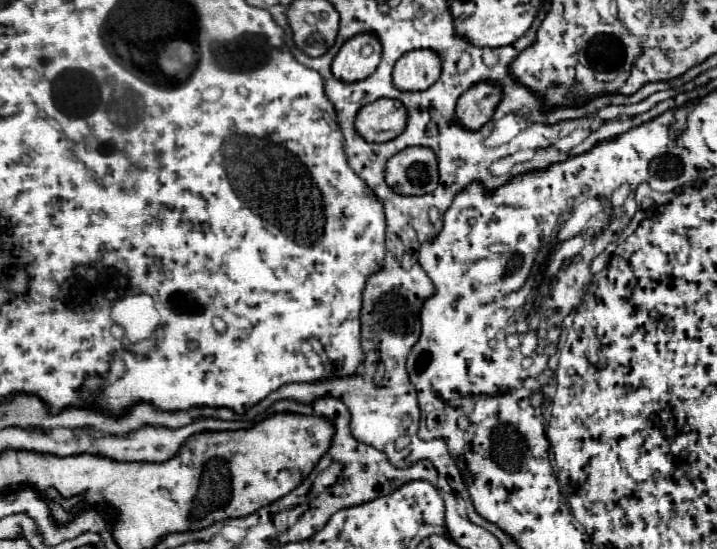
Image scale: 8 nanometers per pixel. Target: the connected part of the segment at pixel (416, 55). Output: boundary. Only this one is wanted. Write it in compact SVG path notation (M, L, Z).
M427 49L405 53L393 69L393 85L399 91L425 91L441 73L441 59Z

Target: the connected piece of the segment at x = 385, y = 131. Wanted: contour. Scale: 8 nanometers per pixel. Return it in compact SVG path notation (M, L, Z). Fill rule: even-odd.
M377 99L359 109L355 131L369 143L385 143L405 129L407 113L403 103L395 99Z

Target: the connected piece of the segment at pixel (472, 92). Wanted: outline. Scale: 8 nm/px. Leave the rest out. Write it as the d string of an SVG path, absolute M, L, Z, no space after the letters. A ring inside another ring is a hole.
M477 83L459 97L455 123L467 131L479 131L487 121L491 121L499 99L501 91L497 87L489 83Z

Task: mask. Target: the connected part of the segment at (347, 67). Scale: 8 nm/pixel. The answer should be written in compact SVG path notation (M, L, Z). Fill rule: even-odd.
M357 35L355 39L349 39L333 59L331 71L335 79L345 83L363 81L369 77L381 59L381 47L379 41L373 35Z

